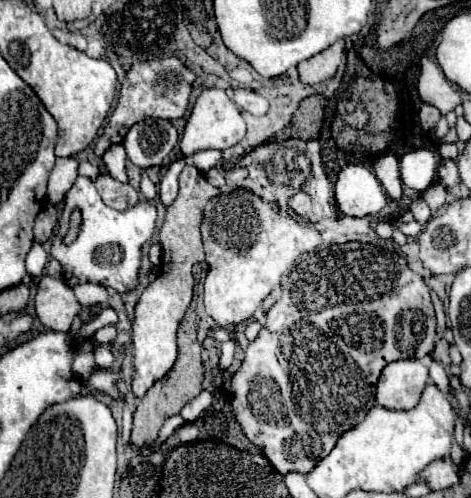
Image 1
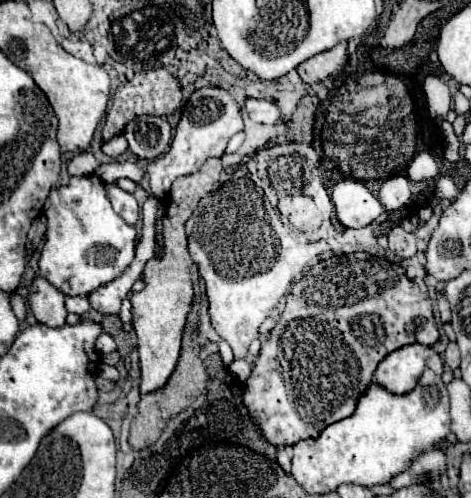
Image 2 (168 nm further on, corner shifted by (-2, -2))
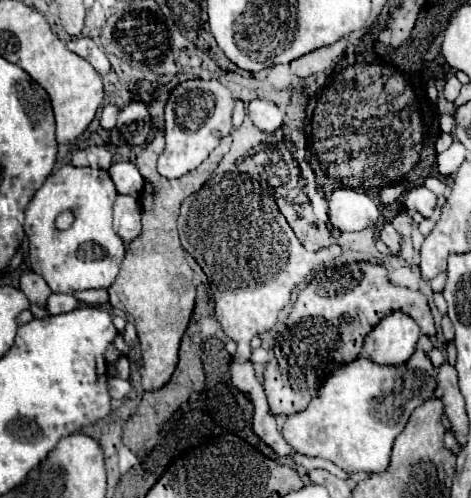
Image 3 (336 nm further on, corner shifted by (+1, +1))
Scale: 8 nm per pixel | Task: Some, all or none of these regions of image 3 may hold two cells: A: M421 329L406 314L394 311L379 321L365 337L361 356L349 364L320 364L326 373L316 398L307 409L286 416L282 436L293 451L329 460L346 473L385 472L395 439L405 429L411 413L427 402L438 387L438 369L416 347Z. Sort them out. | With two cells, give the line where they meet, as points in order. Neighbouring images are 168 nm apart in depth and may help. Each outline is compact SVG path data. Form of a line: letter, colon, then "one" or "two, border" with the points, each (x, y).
A: two, border (417, 348), (405, 363), (399, 365), (381, 365), (365, 356), (361, 356)

